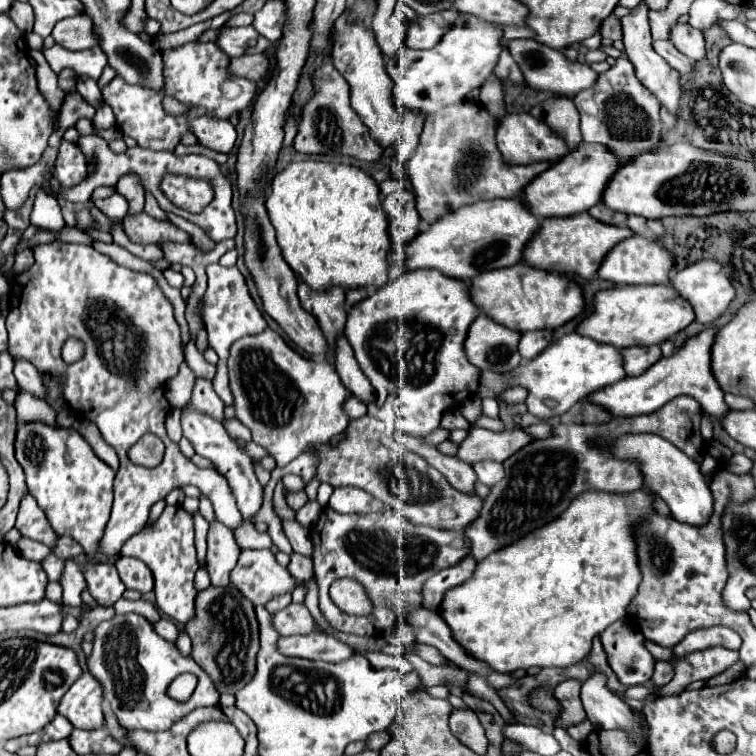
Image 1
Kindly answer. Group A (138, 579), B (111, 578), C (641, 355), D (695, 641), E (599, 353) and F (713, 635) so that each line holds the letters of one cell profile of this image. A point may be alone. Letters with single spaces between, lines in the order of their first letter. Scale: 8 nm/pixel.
A
B
C
D F
E

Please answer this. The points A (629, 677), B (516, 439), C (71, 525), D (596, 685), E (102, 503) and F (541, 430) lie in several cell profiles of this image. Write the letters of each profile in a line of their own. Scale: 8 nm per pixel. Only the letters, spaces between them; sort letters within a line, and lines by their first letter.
A
B
C E
D
F

